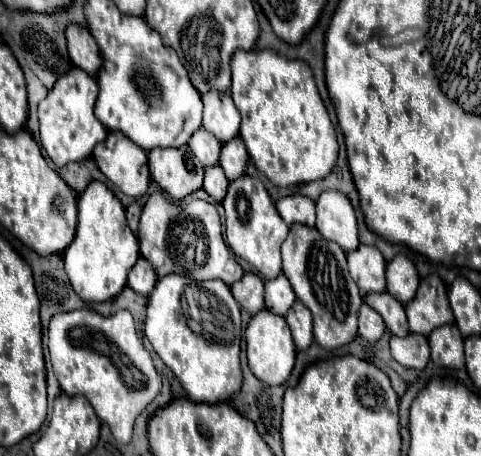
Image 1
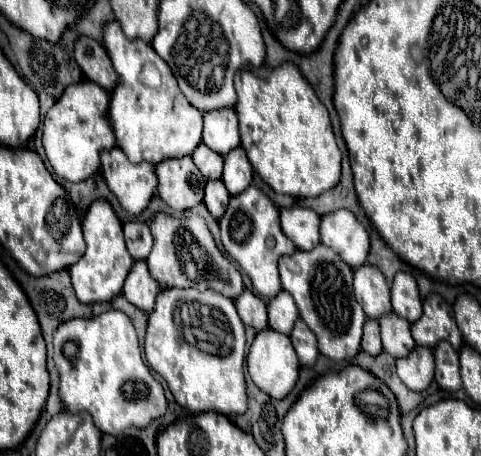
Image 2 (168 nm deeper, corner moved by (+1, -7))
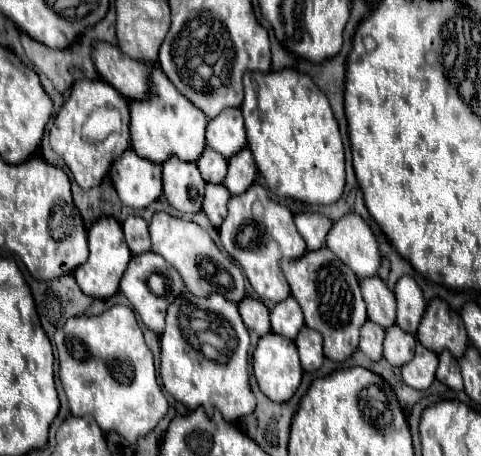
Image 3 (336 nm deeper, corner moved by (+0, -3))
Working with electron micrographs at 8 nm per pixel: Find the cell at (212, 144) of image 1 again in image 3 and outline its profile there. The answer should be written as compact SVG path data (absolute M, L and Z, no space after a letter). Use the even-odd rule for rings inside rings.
M204 148L202 156L198 158L198 168L204 176L206 182L212 182L212 184L222 184L224 178L226 178L226 170L228 170L228 160L214 152L212 148Z

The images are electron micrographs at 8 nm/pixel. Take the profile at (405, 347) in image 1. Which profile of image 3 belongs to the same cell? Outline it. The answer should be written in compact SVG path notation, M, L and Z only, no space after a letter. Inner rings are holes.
M418 344L416 356L402 366L402 378L408 386L416 390L426 390L434 382L436 366L438 366L438 356L432 350Z

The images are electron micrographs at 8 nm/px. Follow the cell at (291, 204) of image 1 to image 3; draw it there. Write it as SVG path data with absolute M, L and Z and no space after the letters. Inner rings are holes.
M300 212L294 216L298 232L306 240L308 250L318 250L326 246L326 234L332 228L332 220L316 212Z

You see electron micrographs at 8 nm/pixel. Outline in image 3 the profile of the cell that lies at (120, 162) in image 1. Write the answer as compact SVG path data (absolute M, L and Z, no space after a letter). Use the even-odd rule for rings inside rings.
M126 150L110 168L112 184L128 208L144 210L162 194L160 164L142 160L136 152Z

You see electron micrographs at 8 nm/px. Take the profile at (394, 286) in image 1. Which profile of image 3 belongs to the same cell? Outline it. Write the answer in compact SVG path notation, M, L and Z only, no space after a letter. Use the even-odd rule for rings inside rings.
M402 276L396 282L394 294L396 294L396 302L398 302L398 320L396 320L396 324L400 324L406 332L416 334L420 318L426 310L426 300L422 296L420 286L416 284L416 280L412 276Z

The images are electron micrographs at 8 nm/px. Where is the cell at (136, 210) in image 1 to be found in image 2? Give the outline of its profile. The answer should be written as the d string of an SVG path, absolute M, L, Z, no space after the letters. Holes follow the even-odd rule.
M131 220L131 222L123 224L123 234L125 234L127 250L133 256L133 260L145 260L151 252L151 246L153 246L149 226L145 222Z

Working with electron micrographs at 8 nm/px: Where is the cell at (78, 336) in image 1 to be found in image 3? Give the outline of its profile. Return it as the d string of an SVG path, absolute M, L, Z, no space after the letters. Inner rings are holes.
M112 306L100 316L74 316L64 324L64 328L56 330L54 340L60 362L60 382L74 416L90 414L104 432L118 432L126 436L126 440L138 440L138 436L150 432L164 418L168 412L168 400L156 382L154 358L144 342L132 308Z

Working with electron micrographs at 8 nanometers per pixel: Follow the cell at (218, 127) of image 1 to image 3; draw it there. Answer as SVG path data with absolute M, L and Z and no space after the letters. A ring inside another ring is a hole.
M226 108L216 118L208 122L206 144L220 152L224 158L234 156L234 152L246 146L246 130L240 108Z

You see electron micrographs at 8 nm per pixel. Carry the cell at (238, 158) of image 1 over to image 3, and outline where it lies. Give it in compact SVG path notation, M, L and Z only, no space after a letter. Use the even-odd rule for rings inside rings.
M244 146L238 154L234 154L228 160L228 174L224 180L224 186L230 190L230 194L242 194L256 176L256 164L252 158L252 152L248 146Z

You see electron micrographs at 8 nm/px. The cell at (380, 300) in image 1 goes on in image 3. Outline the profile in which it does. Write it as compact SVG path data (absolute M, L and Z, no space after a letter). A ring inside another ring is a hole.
M398 324L386 328L384 338L384 358L392 366L402 366L412 360L416 348L416 338L410 332L404 332Z

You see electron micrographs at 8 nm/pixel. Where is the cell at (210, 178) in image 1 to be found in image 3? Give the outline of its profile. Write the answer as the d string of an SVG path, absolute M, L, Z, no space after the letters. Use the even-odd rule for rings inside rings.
M206 184L206 194L204 194L204 204L202 210L218 228L222 220L226 218L226 204L230 200L230 192L224 188L224 184Z

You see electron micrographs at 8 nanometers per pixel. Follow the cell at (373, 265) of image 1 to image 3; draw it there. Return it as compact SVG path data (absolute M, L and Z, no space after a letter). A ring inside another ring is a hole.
M368 276L360 280L360 290L368 306L368 318L382 328L388 328L396 322L396 298L386 282L378 276Z

